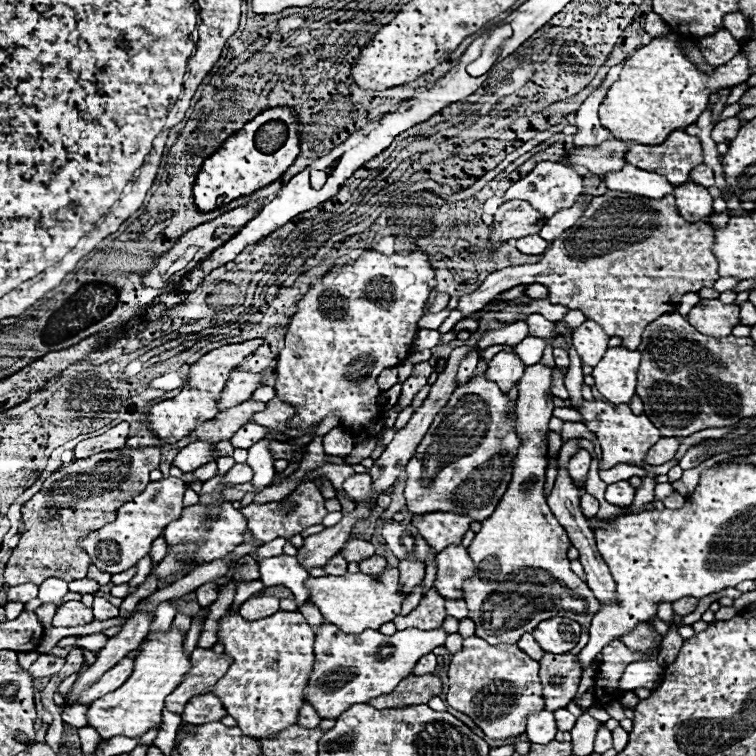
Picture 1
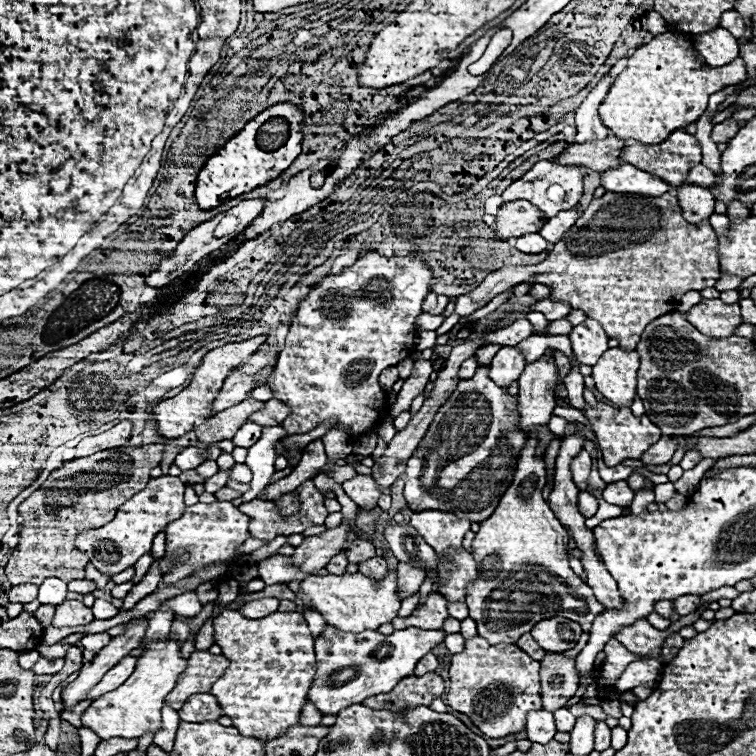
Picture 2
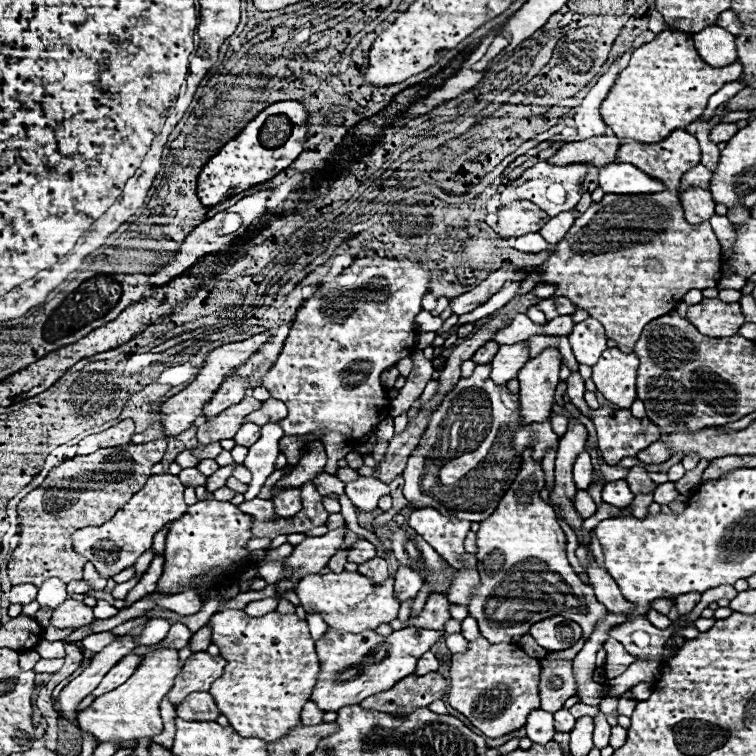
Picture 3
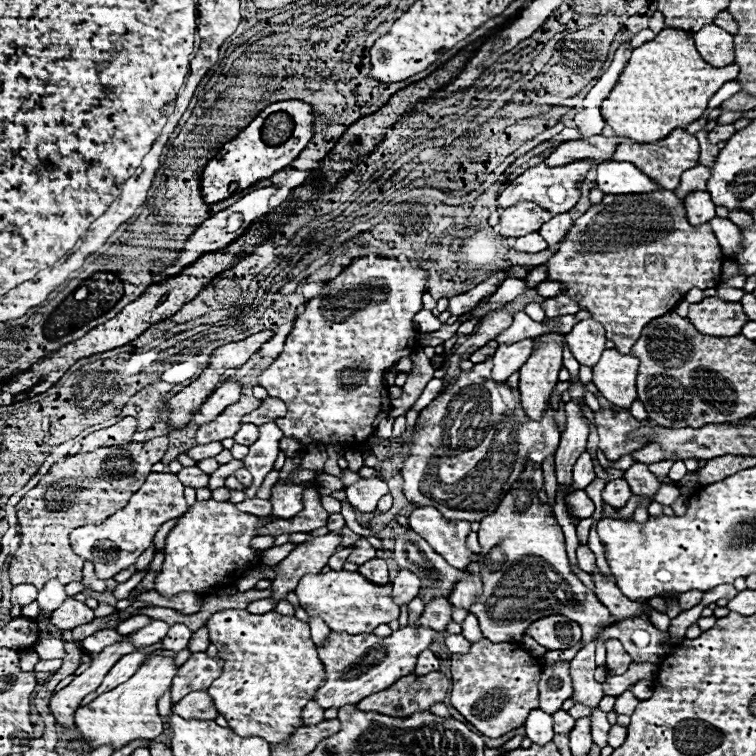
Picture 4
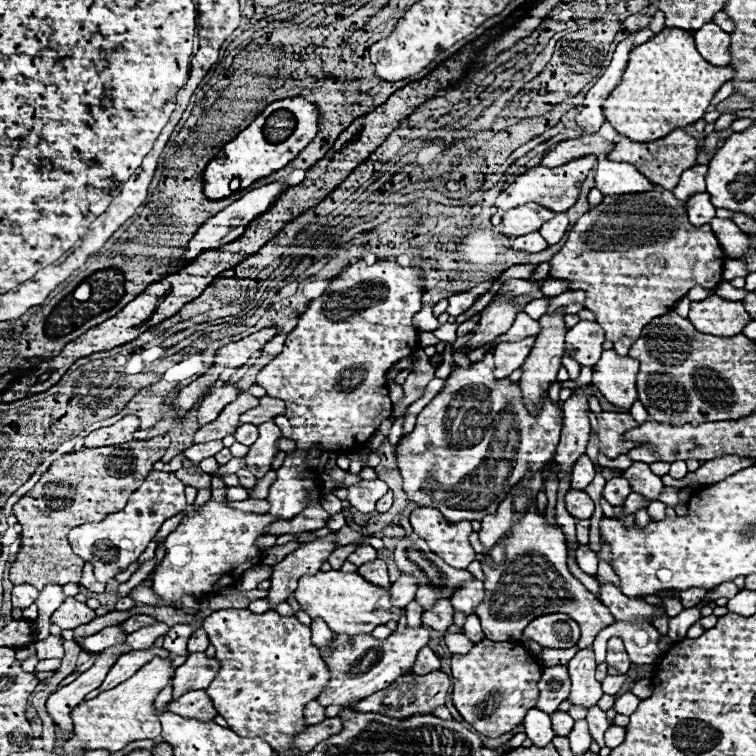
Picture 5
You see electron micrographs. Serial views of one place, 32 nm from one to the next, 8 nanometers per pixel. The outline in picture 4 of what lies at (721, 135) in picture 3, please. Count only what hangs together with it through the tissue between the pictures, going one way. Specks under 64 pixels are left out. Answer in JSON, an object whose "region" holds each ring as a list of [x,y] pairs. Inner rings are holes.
{"region":[[[722,126],[722,128],[714,128],[710,134],[708,134],[708,142],[710,144],[718,144],[718,142],[724,142],[728,140],[732,134],[734,134],[734,126]]]}

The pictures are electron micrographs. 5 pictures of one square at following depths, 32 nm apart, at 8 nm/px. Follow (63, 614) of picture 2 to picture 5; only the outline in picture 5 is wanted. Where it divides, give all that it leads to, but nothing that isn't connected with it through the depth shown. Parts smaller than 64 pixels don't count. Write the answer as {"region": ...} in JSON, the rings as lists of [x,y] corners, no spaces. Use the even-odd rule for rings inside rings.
{"region":[[[68,596],[62,602],[62,606],[52,614],[50,622],[60,626],[62,630],[74,630],[74,628],[78,628],[82,624],[92,622],[94,618],[96,618],[96,614],[94,614],[92,608],[88,608],[84,602],[78,602],[76,598]]]}

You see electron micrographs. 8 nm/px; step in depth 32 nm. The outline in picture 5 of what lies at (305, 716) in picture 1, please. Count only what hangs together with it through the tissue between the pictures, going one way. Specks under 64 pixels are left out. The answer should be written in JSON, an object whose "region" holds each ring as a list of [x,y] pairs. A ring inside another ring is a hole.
{"region":[[[318,700],[308,702],[308,706],[306,706],[306,710],[304,710],[304,716],[306,716],[306,722],[310,722],[310,724],[318,724],[318,722],[326,720],[324,708],[322,708],[322,704],[320,704]]]}

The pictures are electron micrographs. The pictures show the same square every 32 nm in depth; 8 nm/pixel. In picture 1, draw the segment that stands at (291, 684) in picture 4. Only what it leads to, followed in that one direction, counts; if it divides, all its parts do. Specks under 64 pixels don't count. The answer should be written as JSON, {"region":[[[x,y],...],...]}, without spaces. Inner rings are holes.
{"region":[[[226,612],[218,620],[218,642],[222,642],[224,652],[232,656],[232,666],[222,680],[214,684],[214,694],[222,700],[222,706],[226,706],[226,712],[236,720],[242,734],[252,738],[270,738],[286,730],[286,726],[296,724],[298,710],[304,706],[304,686],[308,686],[314,666],[314,632],[304,616],[300,612],[276,612],[272,616],[248,622],[240,614]]]}

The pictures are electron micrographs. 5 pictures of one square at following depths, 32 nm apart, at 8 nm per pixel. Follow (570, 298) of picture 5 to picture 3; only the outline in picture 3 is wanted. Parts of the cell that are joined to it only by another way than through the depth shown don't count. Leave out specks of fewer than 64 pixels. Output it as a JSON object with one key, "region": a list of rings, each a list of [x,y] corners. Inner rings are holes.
{"region":[[[546,298],[546,300],[538,302],[538,308],[546,314],[548,320],[576,312],[576,306],[568,298]]]}

